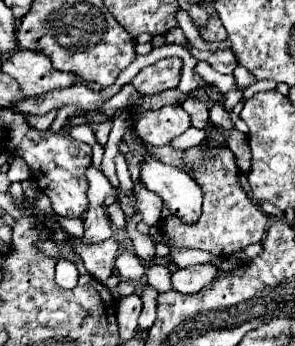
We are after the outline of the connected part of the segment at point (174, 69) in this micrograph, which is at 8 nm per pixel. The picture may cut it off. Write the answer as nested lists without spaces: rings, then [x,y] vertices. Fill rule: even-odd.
[[[170,57],[156,61],[154,65],[146,67],[146,73],[138,73],[132,81],[140,95],[156,95],[168,89],[176,89],[180,83],[182,59]]]

